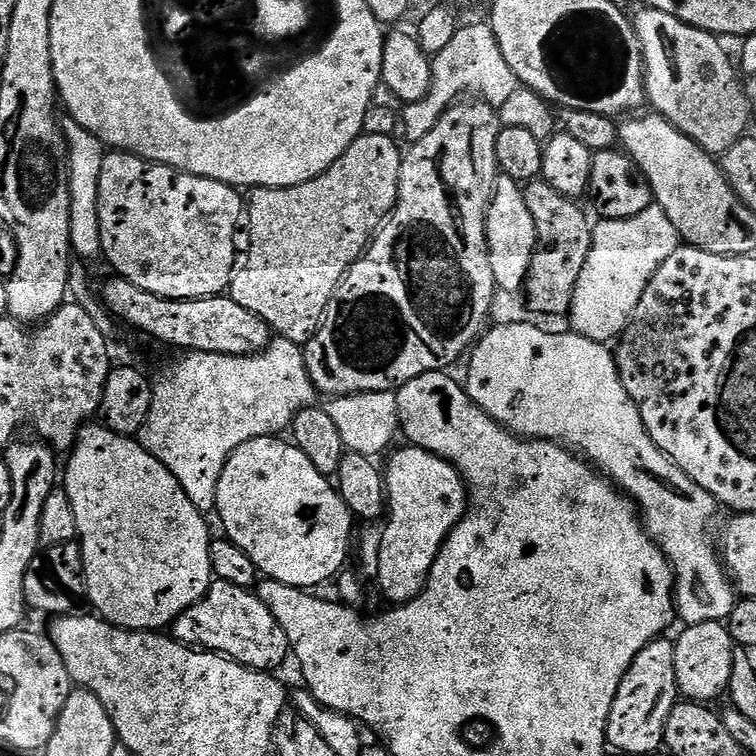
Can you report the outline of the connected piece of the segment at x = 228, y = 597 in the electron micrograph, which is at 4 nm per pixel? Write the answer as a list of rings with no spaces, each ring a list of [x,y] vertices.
[[[219,579],[212,583],[208,593],[199,602],[190,606],[190,610],[186,610],[170,625],[170,635],[179,644],[187,644],[190,648],[198,648],[205,652],[219,652],[220,655],[229,656],[231,660],[258,672],[276,670],[276,667],[290,656],[286,630],[278,626],[274,614],[270,614],[267,606],[256,597],[255,591],[239,588]]]

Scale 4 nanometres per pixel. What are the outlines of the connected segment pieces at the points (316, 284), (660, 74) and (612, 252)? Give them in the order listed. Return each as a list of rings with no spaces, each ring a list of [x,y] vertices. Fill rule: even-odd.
[[[370,132],[359,136],[346,154],[318,178],[289,188],[253,188],[249,195],[252,197],[247,197],[248,257],[245,260],[243,257],[242,263],[233,268],[226,292],[238,306],[246,306],[250,314],[258,314],[276,336],[285,336],[295,344],[307,344],[320,329],[334,290],[352,263],[364,255],[376,231],[396,206],[402,148],[390,137]]]
[[[641,7],[638,9],[636,16],[633,15],[632,21],[635,26],[635,32],[640,40],[640,49],[644,55],[644,94],[649,105],[653,104],[655,111],[668,119],[671,124],[676,127],[682,134],[686,134],[699,148],[705,148],[710,154],[723,154],[726,150],[730,150],[730,146],[734,146],[734,142],[738,142],[740,137],[749,131],[748,115],[750,109],[748,107],[748,94],[745,85],[742,83],[741,77],[738,75],[737,65],[728,57],[728,52],[723,48],[721,41],[712,33],[698,30],[689,24],[682,22],[673,15],[665,14],[660,10],[653,8]]]
[[[657,203],[646,210],[621,220],[601,219],[593,227],[590,254],[582,274],[578,274],[578,286],[574,286],[574,298],[567,319],[572,320],[571,331],[590,338],[599,344],[615,341],[631,322],[642,293],[650,286],[650,278],[658,274],[658,266],[682,247],[682,241],[674,222]]]

